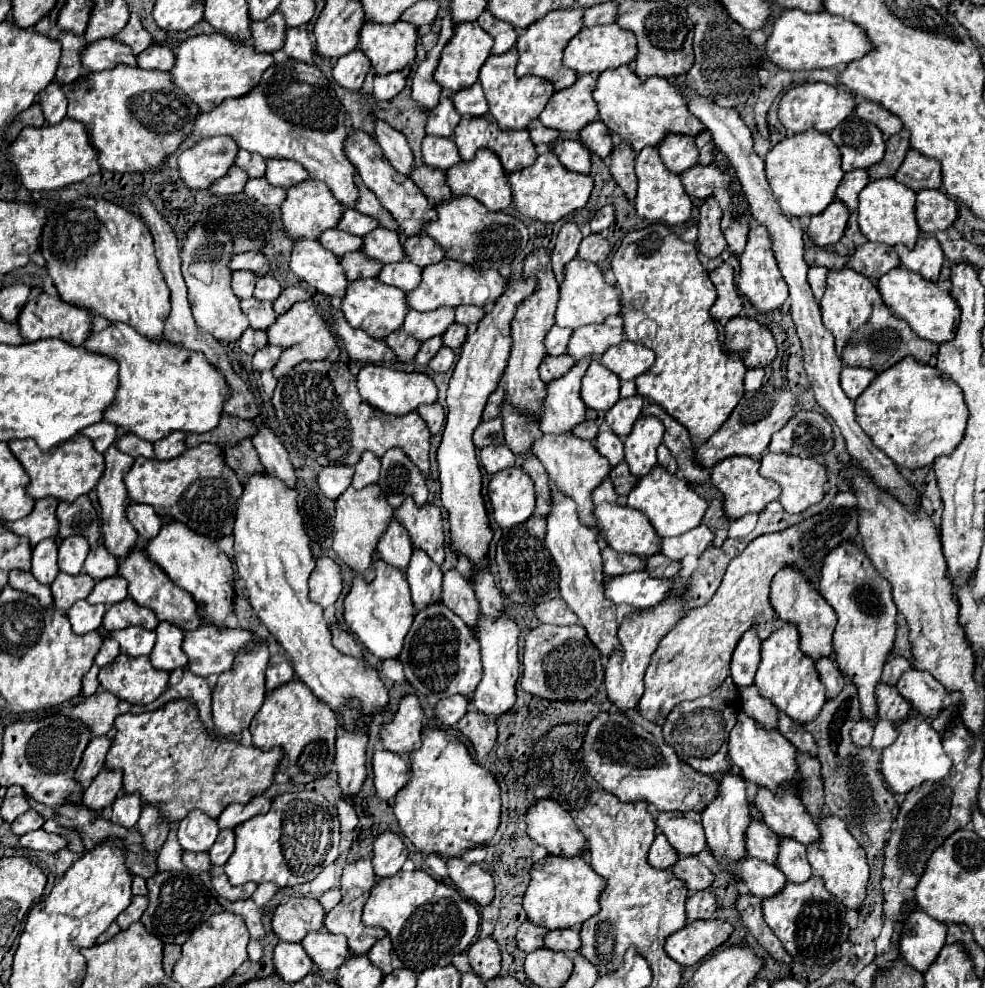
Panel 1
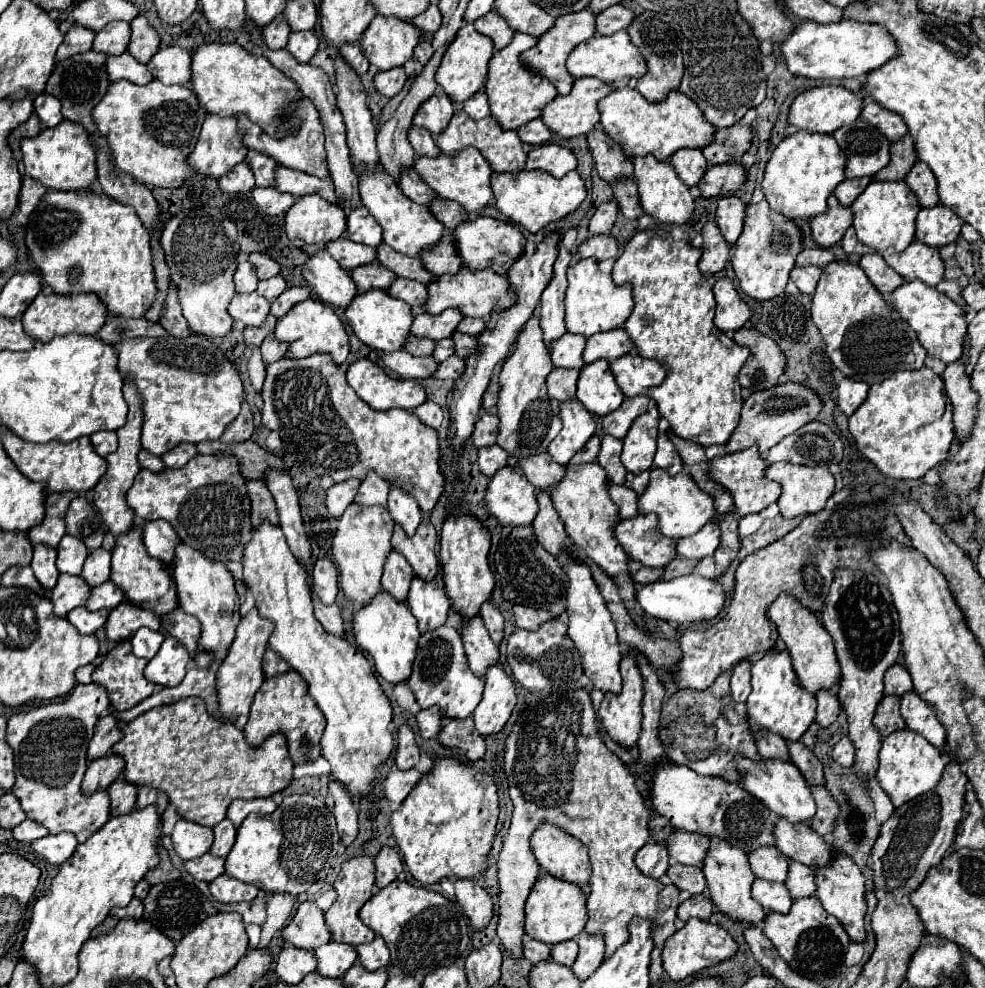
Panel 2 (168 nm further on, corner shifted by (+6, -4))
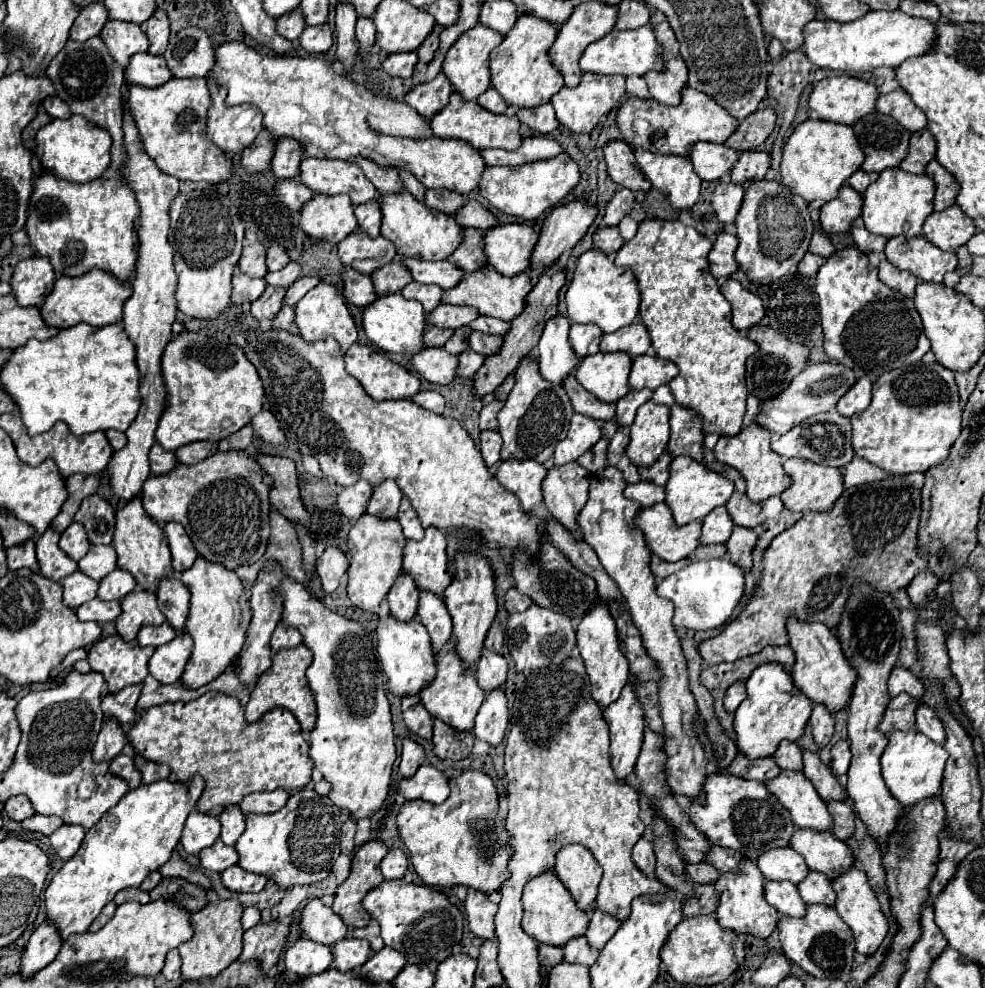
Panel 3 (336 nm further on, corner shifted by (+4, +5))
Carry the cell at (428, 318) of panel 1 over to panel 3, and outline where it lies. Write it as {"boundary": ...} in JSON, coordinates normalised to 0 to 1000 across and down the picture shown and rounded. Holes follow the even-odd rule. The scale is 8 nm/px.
{"boundary":[[[446,308],[438,318],[436,318],[436,328],[448,330],[448,332],[466,332],[474,330],[478,324],[482,324],[486,316],[478,310],[456,310],[456,308]]]}

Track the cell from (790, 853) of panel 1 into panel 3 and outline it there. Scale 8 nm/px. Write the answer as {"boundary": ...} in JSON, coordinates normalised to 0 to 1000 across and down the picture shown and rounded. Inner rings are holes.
{"boundary":[[[823,883],[821,887],[817,887],[817,891],[813,891],[813,895],[809,897],[813,909],[817,915],[846,915],[848,913],[848,903],[844,899],[842,889],[836,883]]]}

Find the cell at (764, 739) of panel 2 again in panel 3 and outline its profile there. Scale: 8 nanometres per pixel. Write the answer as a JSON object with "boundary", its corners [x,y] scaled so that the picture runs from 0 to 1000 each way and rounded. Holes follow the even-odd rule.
{"boundary":[[[793,751],[785,763],[791,777],[797,779],[813,779],[813,757],[807,751]]]}

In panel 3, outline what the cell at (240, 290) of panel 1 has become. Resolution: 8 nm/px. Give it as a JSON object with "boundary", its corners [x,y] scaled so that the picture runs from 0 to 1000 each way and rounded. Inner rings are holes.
{"boundary":[[[253,247],[247,251],[247,257],[243,261],[243,273],[249,275],[255,281],[267,281],[271,277],[269,269],[269,247]]]}

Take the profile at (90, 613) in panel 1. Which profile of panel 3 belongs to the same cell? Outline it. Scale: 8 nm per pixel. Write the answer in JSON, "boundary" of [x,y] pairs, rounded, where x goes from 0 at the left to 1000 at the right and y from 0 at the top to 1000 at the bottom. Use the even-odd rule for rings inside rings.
{"boundary":[[[94,605],[92,609],[86,609],[82,611],[78,617],[78,626],[82,630],[98,630],[98,632],[105,632],[105,630],[113,630],[117,628],[121,621],[123,621],[123,611],[121,609],[105,609],[105,607],[98,607]]]}

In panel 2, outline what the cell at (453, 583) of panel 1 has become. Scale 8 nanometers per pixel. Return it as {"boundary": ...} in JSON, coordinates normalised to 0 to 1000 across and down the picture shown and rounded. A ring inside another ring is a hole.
{"boundary":[[[488,624],[470,627],[466,637],[468,637],[468,645],[470,645],[470,653],[472,653],[472,661],[474,661],[478,679],[484,685],[492,687],[494,677],[507,671],[507,655],[498,651],[498,645]]]}

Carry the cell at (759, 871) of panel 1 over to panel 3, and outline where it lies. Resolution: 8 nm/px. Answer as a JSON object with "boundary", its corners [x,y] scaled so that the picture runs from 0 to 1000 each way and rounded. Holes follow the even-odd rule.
{"boundary":[[[777,893],[777,909],[797,927],[815,927],[819,919],[813,907],[809,905],[809,897],[805,893]]]}

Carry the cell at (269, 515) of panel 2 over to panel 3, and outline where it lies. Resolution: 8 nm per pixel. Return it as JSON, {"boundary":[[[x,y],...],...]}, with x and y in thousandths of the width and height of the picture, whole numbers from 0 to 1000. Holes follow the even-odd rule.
{"boundary":[[[275,514],[273,528],[275,528],[275,543],[269,557],[269,565],[281,567],[287,573],[287,577],[293,579],[293,583],[312,593],[314,587],[306,575],[306,555],[297,530],[289,526],[289,522],[285,522],[285,518],[281,518],[279,514]]]}

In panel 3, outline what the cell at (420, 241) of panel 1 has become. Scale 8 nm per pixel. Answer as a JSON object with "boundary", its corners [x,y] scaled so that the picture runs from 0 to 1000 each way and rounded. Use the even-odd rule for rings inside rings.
{"boundary":[[[484,231],[470,233],[470,245],[460,255],[460,261],[458,261],[458,265],[464,267],[464,271],[468,271],[470,275],[478,275],[488,269],[494,269],[494,263],[488,251],[488,239],[490,235]]]}

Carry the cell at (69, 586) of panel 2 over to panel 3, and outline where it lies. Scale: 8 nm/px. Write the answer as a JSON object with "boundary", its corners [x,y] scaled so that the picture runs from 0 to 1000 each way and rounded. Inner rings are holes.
{"boundary":[[[74,579],[64,587],[64,611],[70,615],[80,615],[84,609],[90,609],[96,605],[101,591],[86,583],[84,579]]]}

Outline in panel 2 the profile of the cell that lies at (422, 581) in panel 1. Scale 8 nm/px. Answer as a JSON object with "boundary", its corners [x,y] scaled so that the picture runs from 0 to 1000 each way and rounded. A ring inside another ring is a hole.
{"boundary":[[[421,584],[415,596],[413,612],[425,629],[425,639],[431,641],[444,637],[454,629],[458,608],[450,596],[444,596],[440,590],[431,590]]]}

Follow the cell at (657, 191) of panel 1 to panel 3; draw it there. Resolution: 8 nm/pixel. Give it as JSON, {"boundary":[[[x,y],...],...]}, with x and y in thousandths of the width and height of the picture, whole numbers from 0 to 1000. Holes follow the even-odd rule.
{"boundary":[[[647,150],[645,160],[655,180],[679,200],[683,211],[697,213],[708,204],[712,182],[695,158],[669,158]]]}

